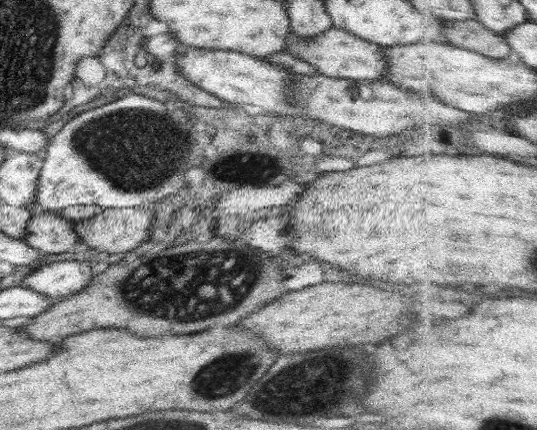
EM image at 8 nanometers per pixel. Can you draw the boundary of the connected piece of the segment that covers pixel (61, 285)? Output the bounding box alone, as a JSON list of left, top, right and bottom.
[19,261,92,304]

